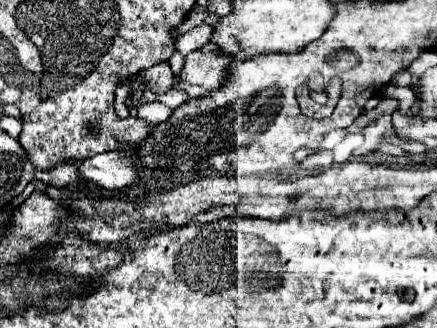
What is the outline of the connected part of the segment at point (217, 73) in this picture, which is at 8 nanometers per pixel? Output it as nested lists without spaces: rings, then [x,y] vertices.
[[[218,51],[212,53],[188,53],[184,57],[184,67],[178,75],[174,75],[174,89],[188,93],[188,97],[202,97],[216,91],[226,79],[226,67],[232,57],[222,55]]]

